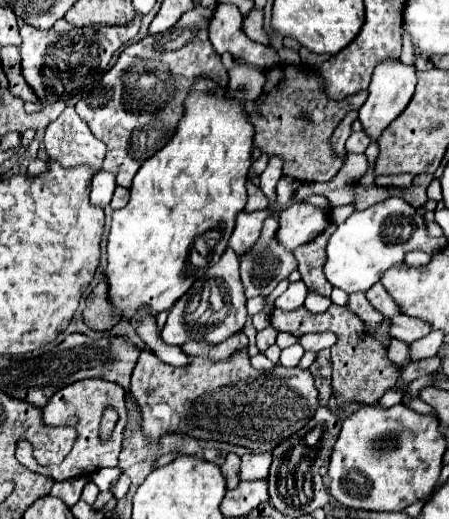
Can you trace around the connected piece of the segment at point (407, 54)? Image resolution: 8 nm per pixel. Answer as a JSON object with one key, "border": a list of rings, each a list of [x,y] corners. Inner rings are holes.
{"border":[[[405,31],[405,39],[403,39],[403,47],[400,60],[406,64],[414,66],[414,52],[413,52],[413,44],[411,41],[410,35],[407,35],[407,31]]]}

